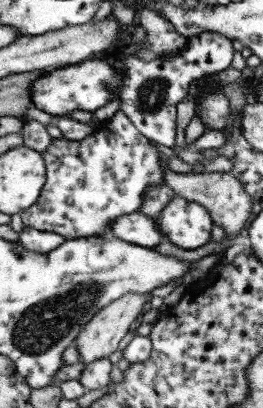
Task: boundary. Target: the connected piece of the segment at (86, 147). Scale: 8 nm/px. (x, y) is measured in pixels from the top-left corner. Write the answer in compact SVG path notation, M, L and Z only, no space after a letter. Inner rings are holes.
M121 111L81 141L52 139L45 151L39 152L45 162L46 184L37 202L19 213L25 226L47 233L62 235L65 240L104 236L109 238L110 225L122 214L140 213L140 207L148 191L159 184L166 184L166 176L159 160L161 154L156 145L134 126L133 122Z

